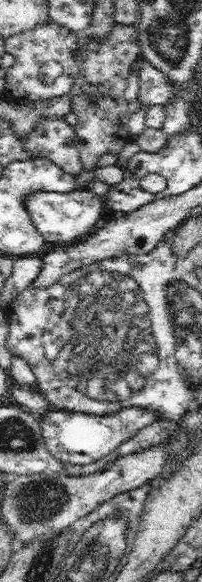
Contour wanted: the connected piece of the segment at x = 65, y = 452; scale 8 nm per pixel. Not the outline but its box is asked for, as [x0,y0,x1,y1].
[40,406,156,465]

